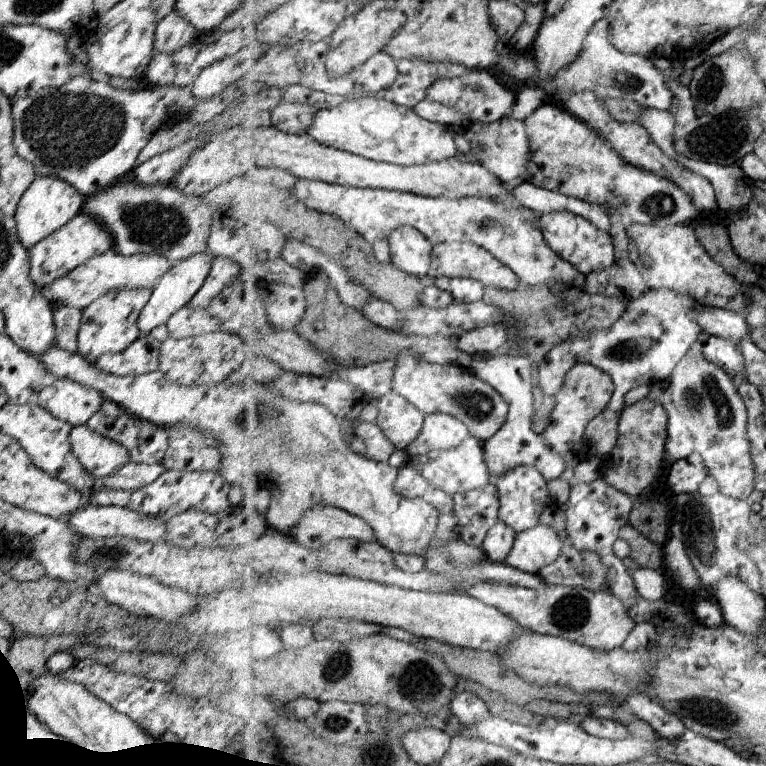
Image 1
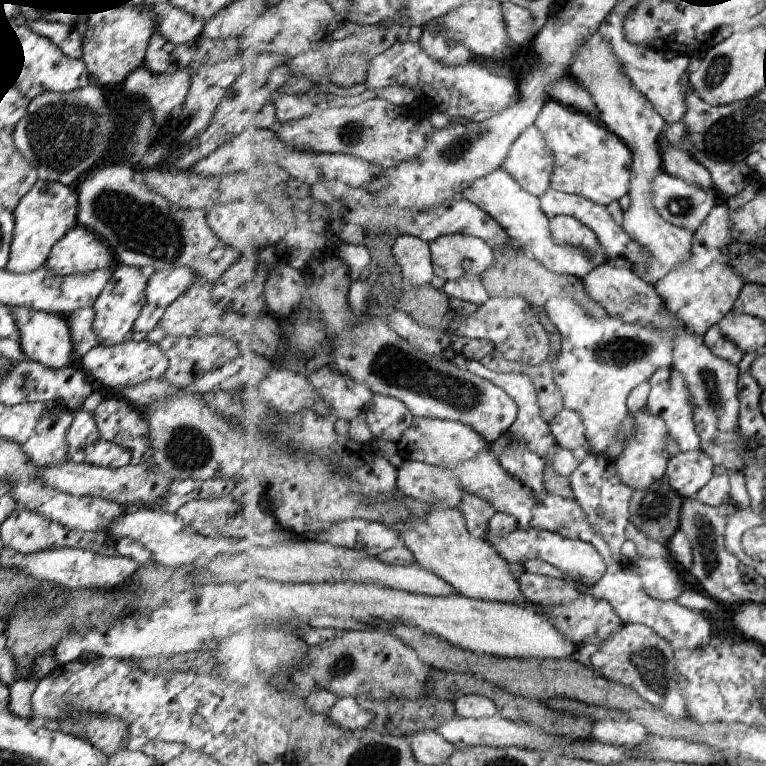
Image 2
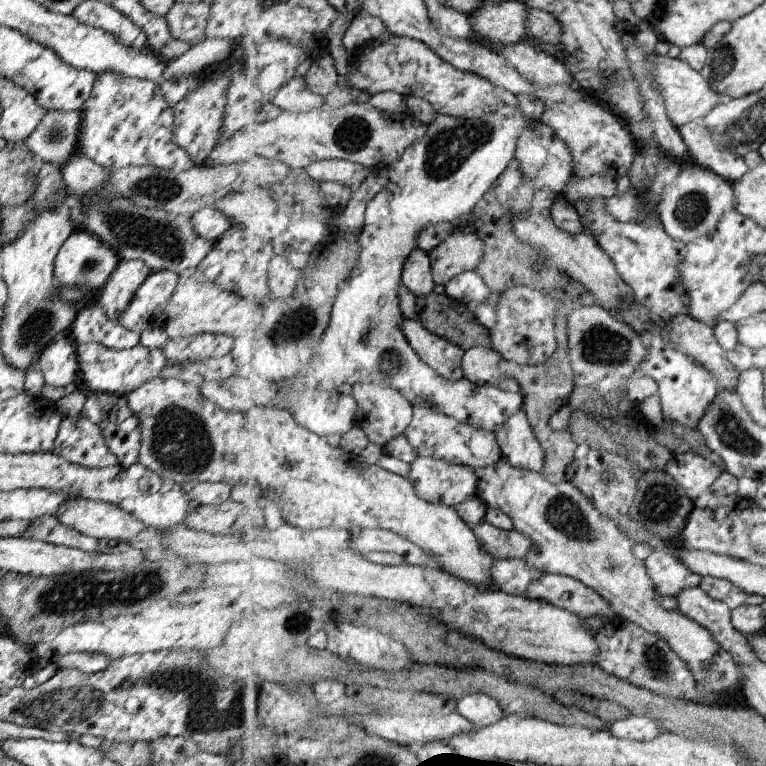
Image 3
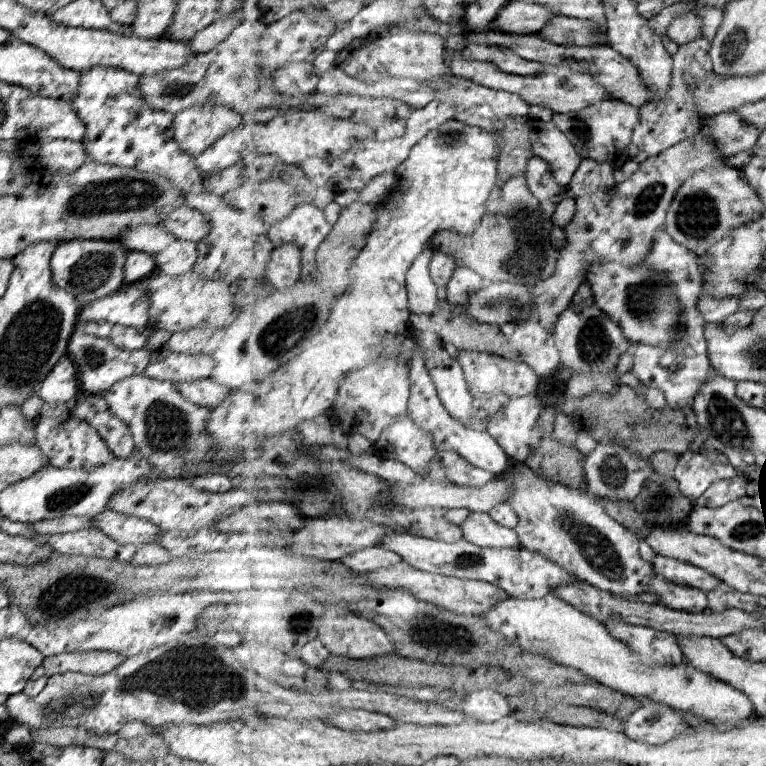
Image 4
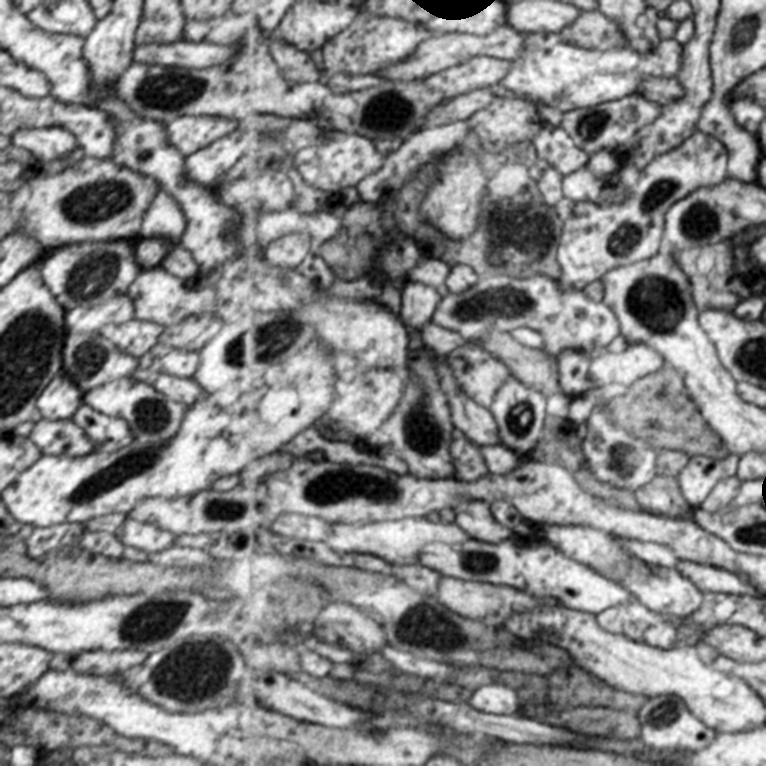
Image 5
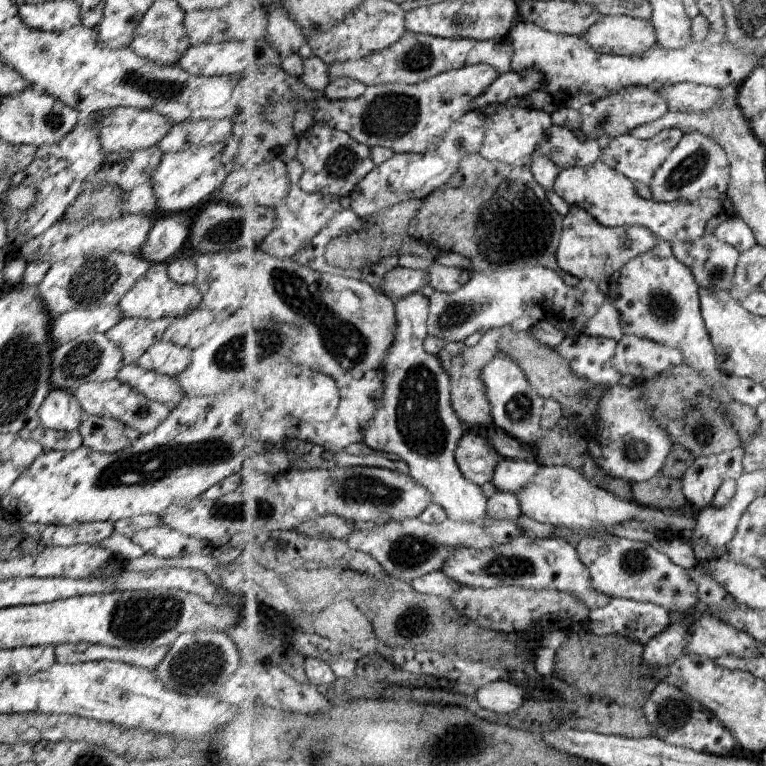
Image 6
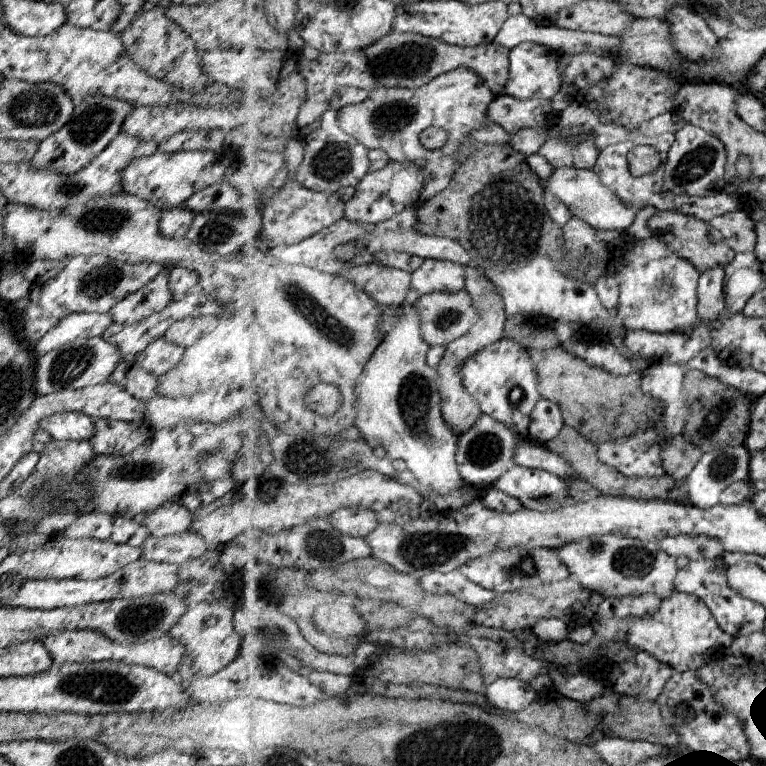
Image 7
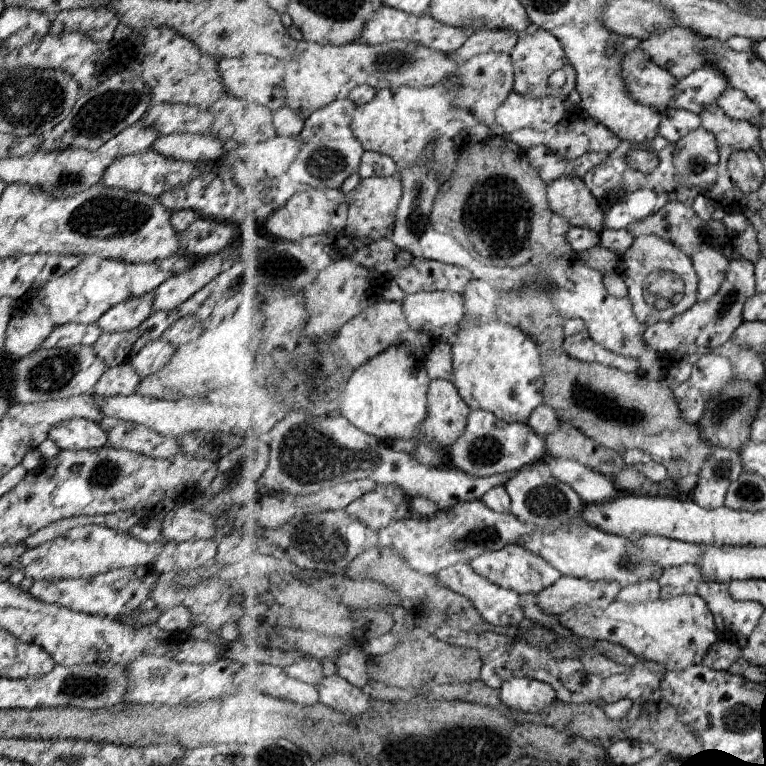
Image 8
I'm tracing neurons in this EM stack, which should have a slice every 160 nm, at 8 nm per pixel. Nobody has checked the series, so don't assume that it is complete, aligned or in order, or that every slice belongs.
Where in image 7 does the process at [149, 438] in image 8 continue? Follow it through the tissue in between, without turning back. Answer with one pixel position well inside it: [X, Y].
[110, 437]

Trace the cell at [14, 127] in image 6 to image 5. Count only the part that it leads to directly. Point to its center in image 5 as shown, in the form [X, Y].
[47, 145]

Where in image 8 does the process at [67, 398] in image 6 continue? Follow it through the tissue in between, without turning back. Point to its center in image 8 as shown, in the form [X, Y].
[76, 434]

